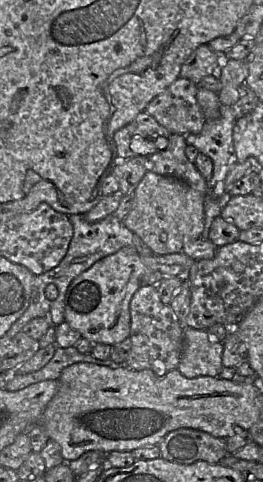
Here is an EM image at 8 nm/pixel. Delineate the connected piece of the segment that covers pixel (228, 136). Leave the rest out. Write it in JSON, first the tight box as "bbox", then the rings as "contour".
{"bbox":[186,104,239,190],"contour":[[[221,104],[218,119],[206,121],[199,134],[186,136],[188,145],[193,145],[213,161],[213,175],[208,182],[210,190],[238,162],[233,143],[233,128],[239,115],[238,108]]]}

